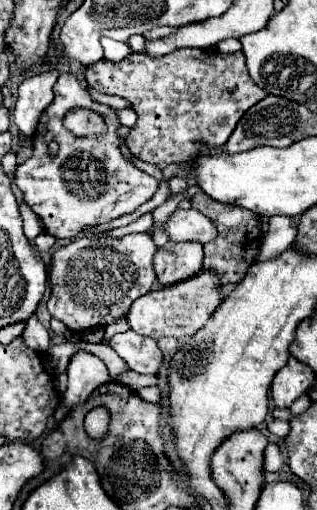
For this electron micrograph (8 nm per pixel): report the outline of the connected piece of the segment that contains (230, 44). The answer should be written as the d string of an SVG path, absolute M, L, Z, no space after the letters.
M228 38L218 44L218 52L222 52L222 54L234 54L238 50L242 50L242 44L238 38Z

